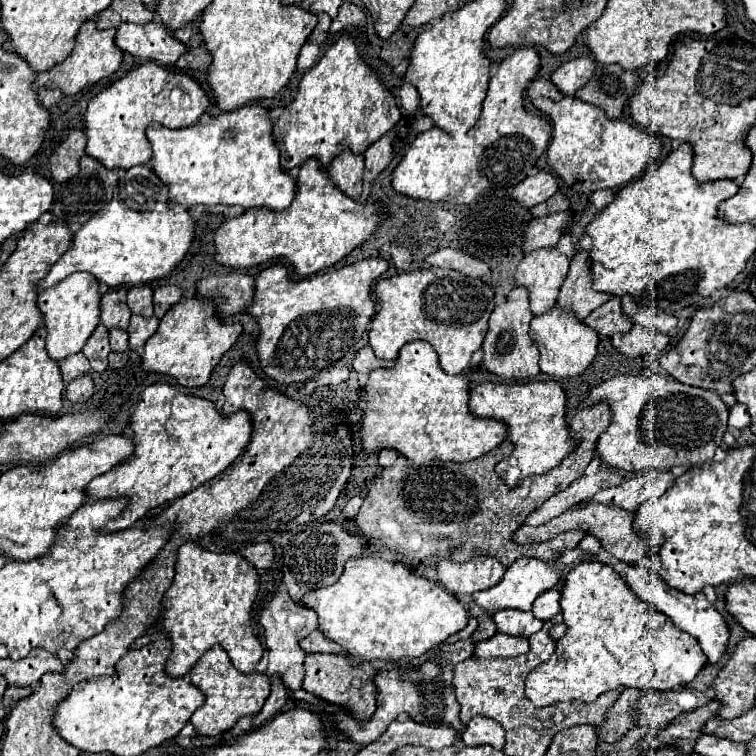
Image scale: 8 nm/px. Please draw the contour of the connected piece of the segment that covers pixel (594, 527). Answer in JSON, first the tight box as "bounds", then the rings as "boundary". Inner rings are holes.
{"bounds":[513,505,651,563],"boundary":[[[587,505],[583,509],[569,509],[565,511],[563,515],[551,519],[547,525],[539,525],[539,527],[529,527],[529,525],[521,525],[515,533],[513,533],[513,541],[519,543],[519,545],[527,545],[527,543],[537,543],[537,541],[549,541],[569,529],[577,529],[577,531],[583,531],[585,535],[593,535],[601,541],[603,549],[607,553],[611,553],[613,557],[617,557],[619,561],[625,561],[625,563],[635,563],[639,559],[643,559],[649,551],[651,551],[651,545],[647,543],[647,539],[641,539],[635,535],[633,531],[633,519],[635,519],[635,513],[629,513],[629,511],[623,511],[623,509],[615,509],[611,505]]]}

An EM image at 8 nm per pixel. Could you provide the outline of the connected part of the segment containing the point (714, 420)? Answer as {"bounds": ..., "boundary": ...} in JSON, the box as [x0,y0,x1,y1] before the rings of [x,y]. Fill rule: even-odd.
{"bounds":[587,375,729,471],"boundary":[[[617,375],[587,395],[589,405],[607,401],[611,423],[597,439],[599,459],[617,471],[671,469],[675,465],[703,465],[713,459],[727,429],[729,409],[717,393],[689,387],[669,375]]]}

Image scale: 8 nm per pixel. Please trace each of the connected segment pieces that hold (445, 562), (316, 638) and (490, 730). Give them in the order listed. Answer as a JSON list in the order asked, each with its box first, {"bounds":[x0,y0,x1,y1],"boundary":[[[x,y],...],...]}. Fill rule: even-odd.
[{"bounds":[437,557,505,599],"boundary":[[[439,557],[437,563],[439,583],[461,599],[469,599],[473,593],[497,585],[503,573],[505,567],[495,557],[477,557],[467,563],[455,563],[449,557]]]},{"bounds":[301,629,341,653],"boundary":[[[319,629],[301,641],[303,653],[341,653],[341,647],[335,641],[329,641]]]},{"bounds":[463,717,505,749],"boundary":[[[473,717],[463,731],[463,743],[469,747],[477,747],[477,745],[491,745],[495,749],[503,749],[505,745],[505,731],[499,723],[495,723],[493,719],[487,717]]]}]

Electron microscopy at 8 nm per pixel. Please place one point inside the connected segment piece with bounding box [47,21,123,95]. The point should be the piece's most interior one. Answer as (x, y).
(94, 57)

